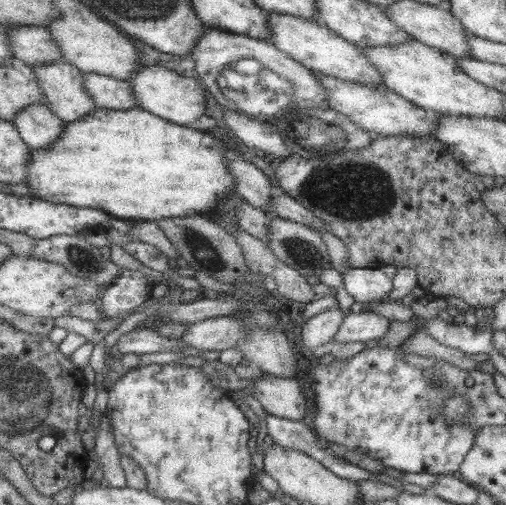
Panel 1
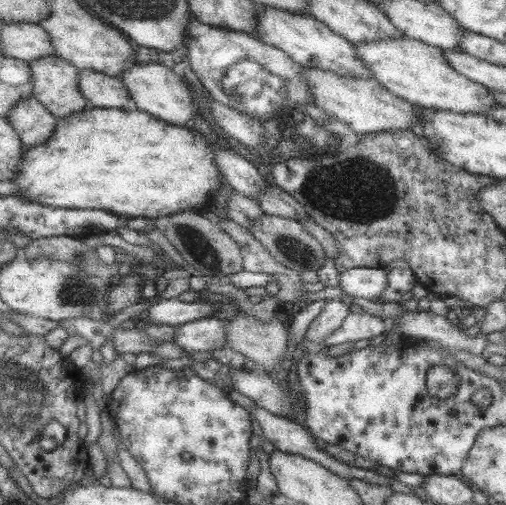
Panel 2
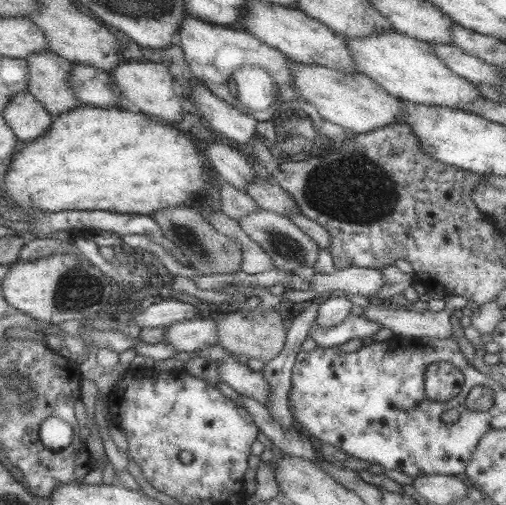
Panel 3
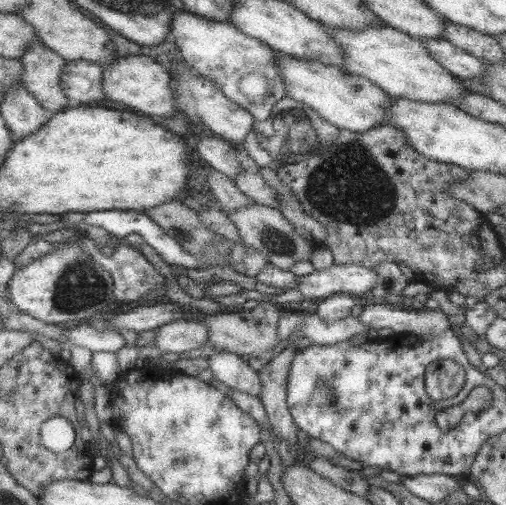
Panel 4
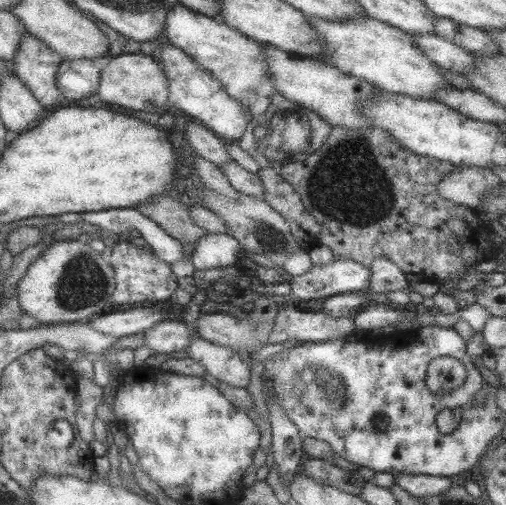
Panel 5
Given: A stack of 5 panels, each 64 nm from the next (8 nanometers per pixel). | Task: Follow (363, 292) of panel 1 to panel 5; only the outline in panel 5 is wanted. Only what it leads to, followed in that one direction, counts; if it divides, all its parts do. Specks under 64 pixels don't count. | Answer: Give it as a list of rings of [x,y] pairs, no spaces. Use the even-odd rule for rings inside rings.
[[[331,260],[329,264],[311,266],[311,270],[301,276],[293,276],[289,298],[293,302],[309,302],[335,294],[365,292],[369,284],[369,268],[353,260]]]

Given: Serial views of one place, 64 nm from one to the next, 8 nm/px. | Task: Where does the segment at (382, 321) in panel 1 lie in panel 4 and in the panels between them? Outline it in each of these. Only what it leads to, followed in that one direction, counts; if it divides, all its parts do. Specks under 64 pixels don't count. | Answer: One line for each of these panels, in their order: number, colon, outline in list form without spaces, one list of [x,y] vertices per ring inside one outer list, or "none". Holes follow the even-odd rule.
2: [[[367,312],[361,314],[349,314],[345,318],[345,322],[333,330],[327,338],[323,338],[323,346],[331,348],[335,344],[343,344],[343,342],[357,342],[357,340],[365,340],[365,338],[373,338],[383,334],[383,320],[377,316],[371,316]]]
3: [[[349,314],[341,324],[329,326],[329,328],[323,328],[317,322],[313,322],[313,326],[309,330],[309,338],[319,348],[335,348],[335,346],[345,344],[351,338],[361,338],[361,340],[373,338],[379,328],[381,328],[379,324],[367,320],[365,316],[353,316],[353,314]]]
4: [[[279,308],[279,322],[277,322],[279,340],[287,340],[293,332],[299,332],[299,336],[319,346],[349,340],[359,332],[369,332],[373,336],[373,330],[361,324],[359,318],[353,318],[353,316],[345,316],[341,320],[329,322],[329,320],[321,320],[317,314],[297,314],[297,312]]]

